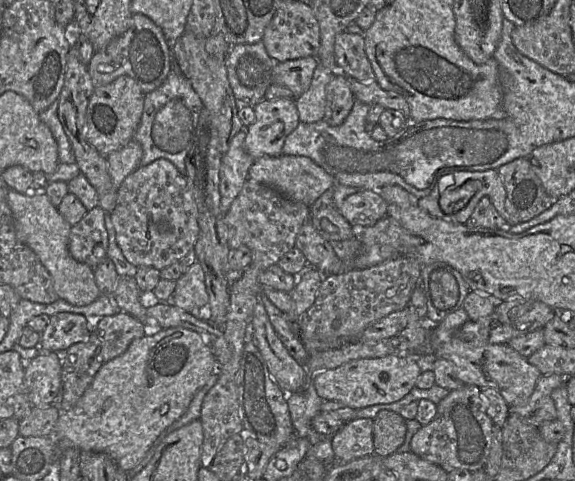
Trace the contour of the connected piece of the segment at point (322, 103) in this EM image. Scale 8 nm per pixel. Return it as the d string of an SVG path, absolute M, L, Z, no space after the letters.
M318 62L309 88L295 99L300 122L313 123L323 120L326 106L326 87L334 73Z

